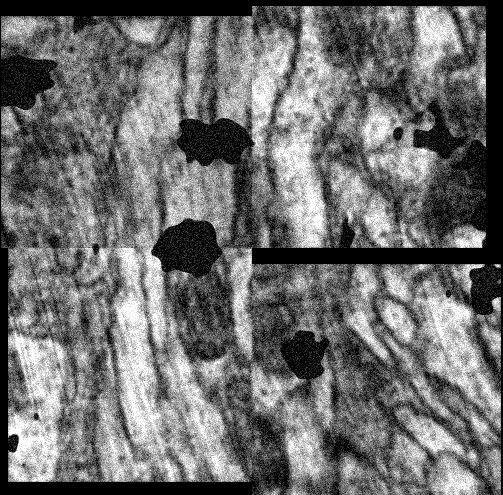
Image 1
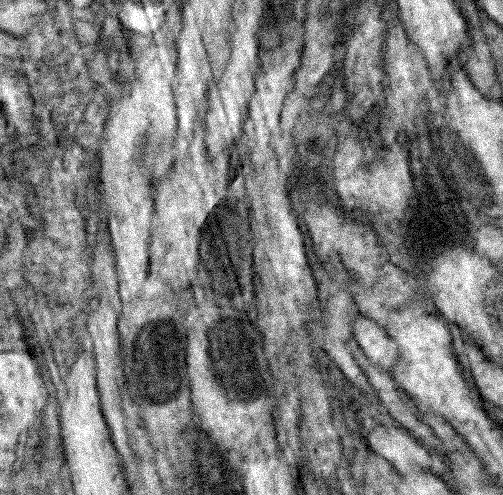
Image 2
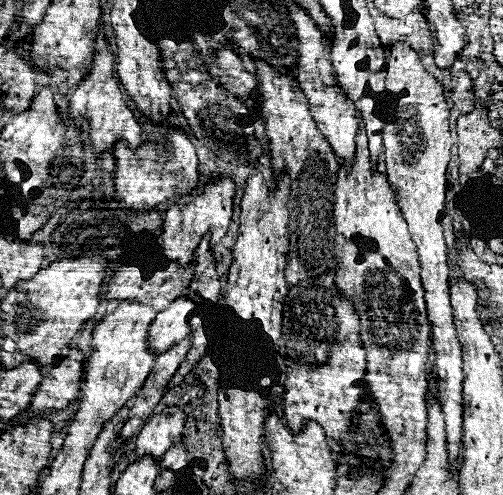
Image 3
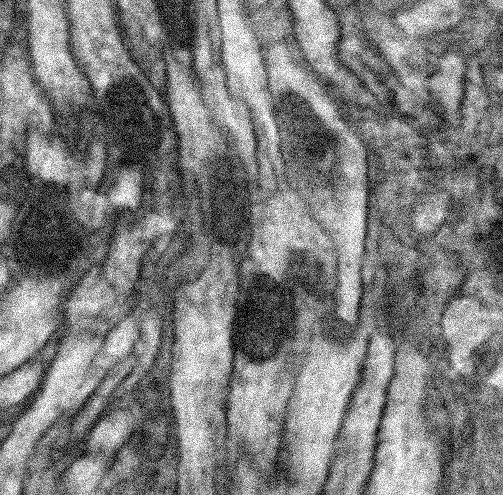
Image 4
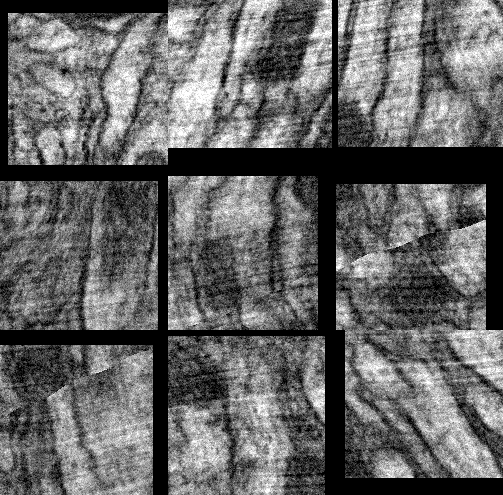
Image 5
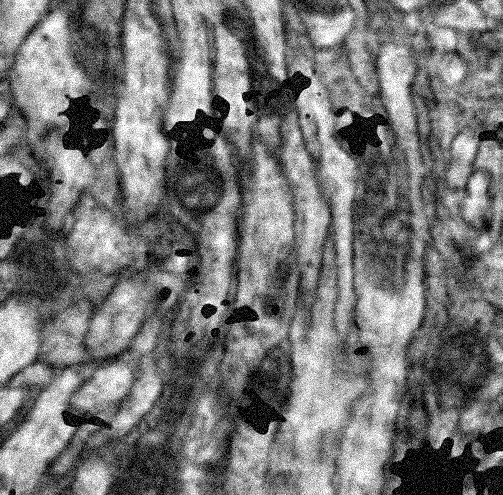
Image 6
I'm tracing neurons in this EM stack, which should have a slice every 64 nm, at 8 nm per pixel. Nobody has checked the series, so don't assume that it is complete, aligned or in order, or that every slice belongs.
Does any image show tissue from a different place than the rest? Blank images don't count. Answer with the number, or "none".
none

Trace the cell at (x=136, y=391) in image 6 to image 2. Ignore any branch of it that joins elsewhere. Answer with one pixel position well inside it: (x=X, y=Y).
(x=336, y=334)

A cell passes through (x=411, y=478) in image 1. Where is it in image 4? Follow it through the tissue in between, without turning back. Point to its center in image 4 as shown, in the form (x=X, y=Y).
(x=128, y=466)

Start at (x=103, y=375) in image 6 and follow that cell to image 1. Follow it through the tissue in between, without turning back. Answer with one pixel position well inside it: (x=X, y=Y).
(x=394, y=317)

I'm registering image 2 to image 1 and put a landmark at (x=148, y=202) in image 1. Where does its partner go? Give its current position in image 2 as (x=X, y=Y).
(x=137, y=199)

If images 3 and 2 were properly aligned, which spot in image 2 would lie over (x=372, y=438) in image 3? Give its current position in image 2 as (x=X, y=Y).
(x=208, y=480)

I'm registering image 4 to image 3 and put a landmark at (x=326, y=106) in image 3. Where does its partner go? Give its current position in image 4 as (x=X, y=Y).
(x=218, y=84)

